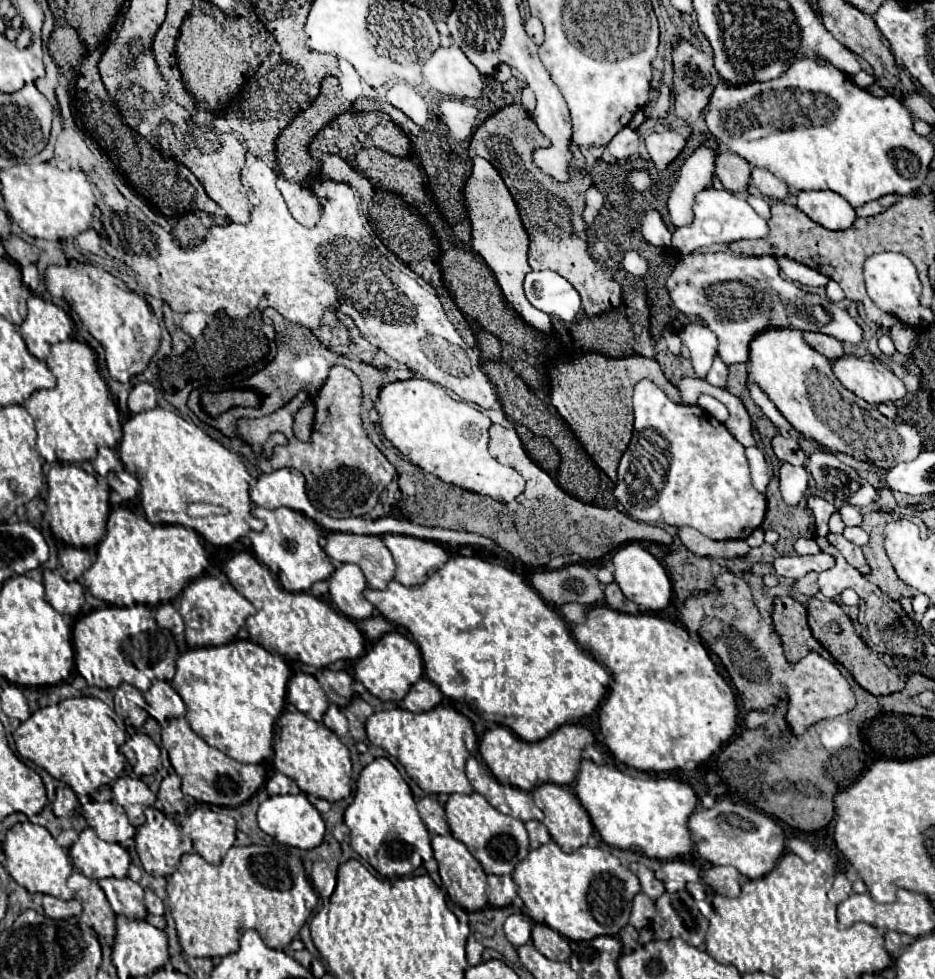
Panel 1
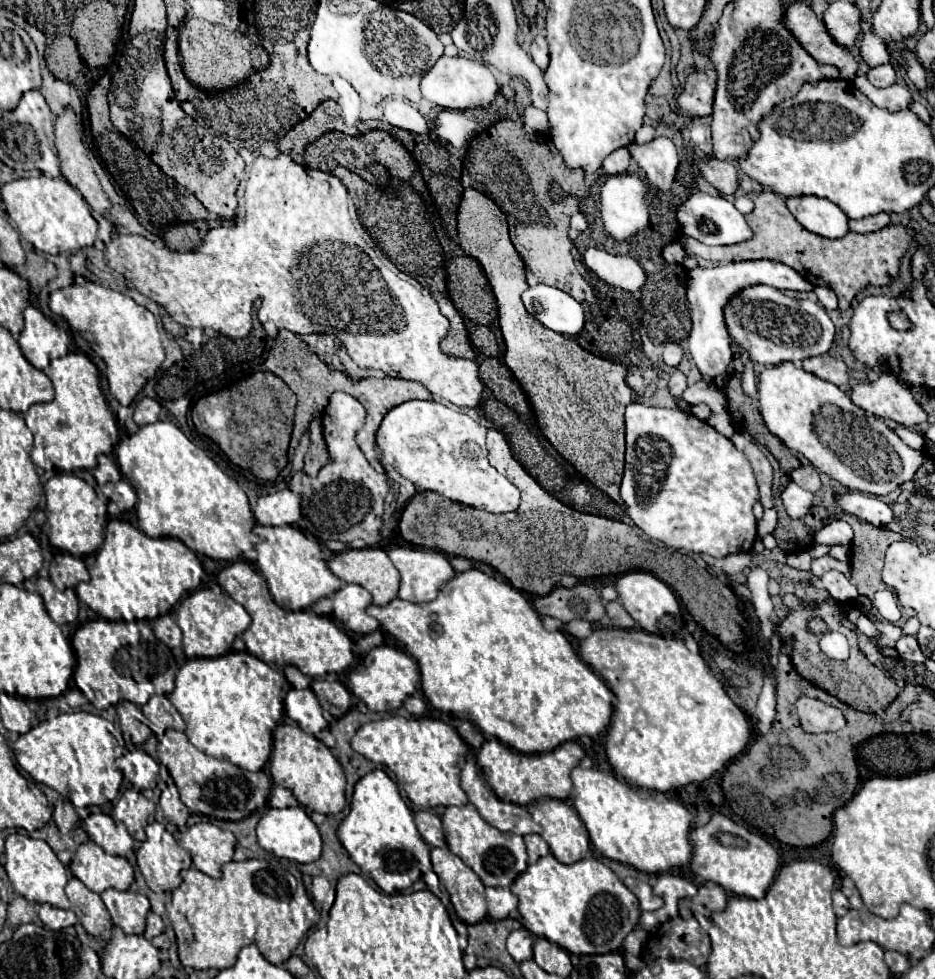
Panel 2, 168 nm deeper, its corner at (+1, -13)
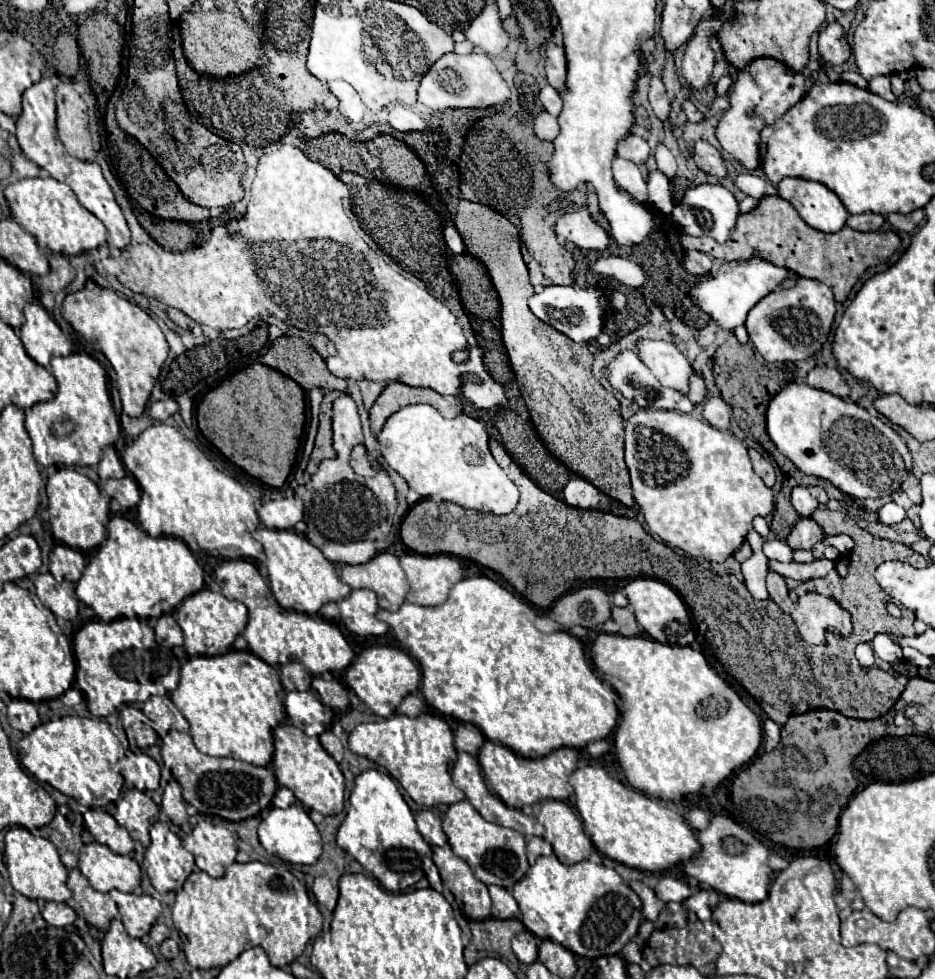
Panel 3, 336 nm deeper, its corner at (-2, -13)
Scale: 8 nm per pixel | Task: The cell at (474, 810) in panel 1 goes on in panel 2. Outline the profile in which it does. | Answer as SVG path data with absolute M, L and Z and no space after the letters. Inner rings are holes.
M471 803L463 807L447 807L441 819L449 849L479 875L483 885L509 887L517 879L517 875L527 869L527 849L523 837L515 833L503 833L491 827L487 821L483 821L479 811Z

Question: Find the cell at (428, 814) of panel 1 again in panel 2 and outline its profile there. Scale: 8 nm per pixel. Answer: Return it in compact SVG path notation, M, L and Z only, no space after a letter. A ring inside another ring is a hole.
M419 811L415 815L415 825L421 833L421 837L431 845L431 847L445 847L445 833L439 815L431 811Z

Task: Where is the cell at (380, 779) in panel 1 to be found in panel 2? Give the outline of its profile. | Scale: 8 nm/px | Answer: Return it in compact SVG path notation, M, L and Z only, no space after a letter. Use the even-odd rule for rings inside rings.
M371 771L357 781L351 811L339 825L337 837L359 869L385 893L409 889L425 869L431 867L427 859L431 847L419 835L409 807L401 799L395 781L385 771Z

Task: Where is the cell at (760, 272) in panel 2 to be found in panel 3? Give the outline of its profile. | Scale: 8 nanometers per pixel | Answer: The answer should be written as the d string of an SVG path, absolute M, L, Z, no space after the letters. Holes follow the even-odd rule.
M748 259L748 261L730 261L722 263L714 277L702 279L692 287L692 299L696 301L698 309L706 313L720 331L734 329L746 321L746 313L768 293L772 293L778 285L788 279L788 269L776 267L764 259Z

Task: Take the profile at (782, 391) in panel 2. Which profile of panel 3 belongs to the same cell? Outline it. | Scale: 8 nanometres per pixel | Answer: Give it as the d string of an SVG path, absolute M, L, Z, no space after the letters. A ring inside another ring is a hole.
M790 381L770 399L768 411L766 411L766 427L778 451L784 457L788 457L800 471L830 481L834 487L838 487L842 493L850 497L878 499L878 497L892 495L894 491L900 489L900 485L908 477L914 463L912 453L906 447L906 441L884 421L870 415L864 407L860 407L858 403L850 399L844 401L828 391L808 387L806 383Z

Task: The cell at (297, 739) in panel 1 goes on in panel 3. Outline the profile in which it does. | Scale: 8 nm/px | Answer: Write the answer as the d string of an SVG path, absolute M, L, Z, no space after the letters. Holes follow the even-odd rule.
M278 725L274 731L274 759L272 769L278 785L288 787L296 799L322 815L338 815L344 809L344 775L338 763L326 753L318 737L308 737L294 725Z

